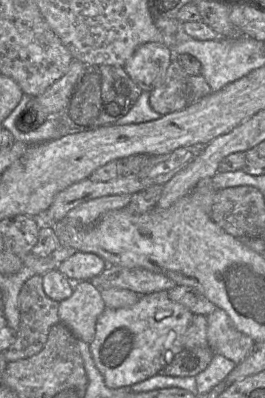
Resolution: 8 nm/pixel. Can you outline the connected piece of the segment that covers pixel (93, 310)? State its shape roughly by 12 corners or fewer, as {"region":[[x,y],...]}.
{"region":[[90,281],[74,282],[59,302],[58,315],[90,344],[106,309]]}

